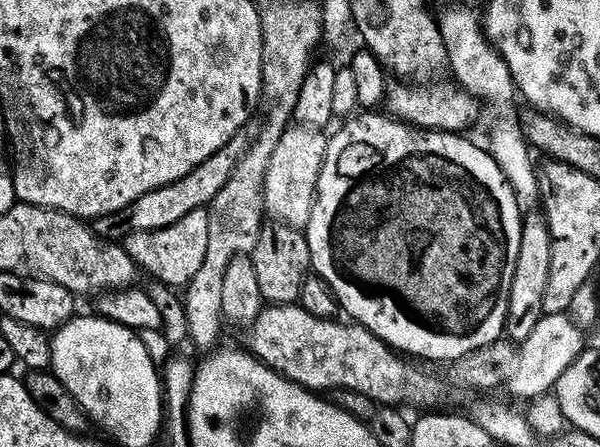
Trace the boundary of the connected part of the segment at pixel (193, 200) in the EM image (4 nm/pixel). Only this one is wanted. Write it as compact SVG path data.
M250 133L239 134L228 146L221 148L213 156L209 156L209 160L205 160L205 164L193 168L193 172L189 172L189 176L185 176L165 188L157 188L153 192L141 196L141 200L129 204L129 208L125 208L121 212L98 219L93 226L95 233L104 240L123 240L128 234L160 230L167 228L169 224L177 224L177 220L185 220L185 216L189 216L189 212L207 210L211 201L217 196L217 192L221 192L221 188L225 188L225 184L229 184L229 176L233 176L237 164L251 149L252 141Z

